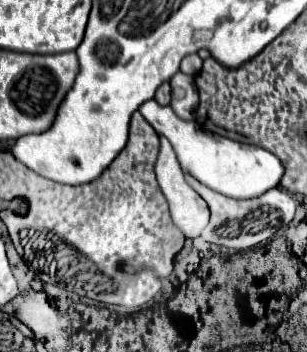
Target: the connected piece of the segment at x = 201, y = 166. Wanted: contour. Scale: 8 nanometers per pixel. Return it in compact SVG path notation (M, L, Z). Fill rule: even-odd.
M156 100L144 102L140 106L140 114L152 124L152 128L158 134L162 134L170 140L182 170L190 172L196 180L200 180L208 188L212 188L224 196L230 196L230 198L246 200L246 198L256 198L280 184L284 166L272 152L264 150L262 146L236 142L236 140L224 138L216 132L208 132L202 126L198 126L196 122L178 118L172 108L160 106Z

